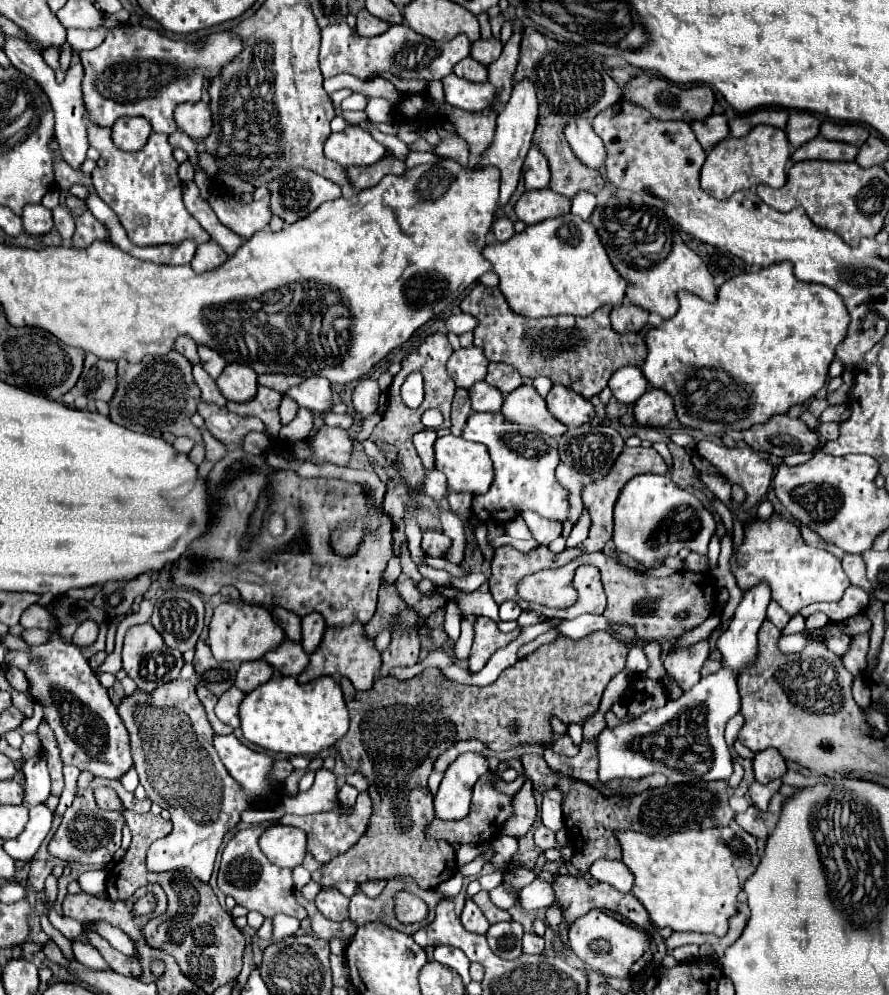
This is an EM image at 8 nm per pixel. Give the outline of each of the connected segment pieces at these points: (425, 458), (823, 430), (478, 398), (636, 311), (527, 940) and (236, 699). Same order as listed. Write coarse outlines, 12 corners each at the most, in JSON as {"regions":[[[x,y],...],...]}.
{"regions":[[[431,429],[419,431],[413,445],[423,461],[425,471],[433,465],[433,443],[437,433]],[[821,423],[819,435],[827,441],[839,437],[839,423]],[[485,381],[469,389],[473,411],[499,411],[501,391]],[[637,305],[611,311],[617,333],[639,333],[649,313]],[[523,935],[523,953],[543,953],[543,937]],[[227,689],[215,707],[217,717],[239,727],[239,703],[245,693]]]}

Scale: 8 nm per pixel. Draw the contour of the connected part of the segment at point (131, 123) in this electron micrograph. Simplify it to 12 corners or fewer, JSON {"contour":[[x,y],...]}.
{"contour":[[143,117],[115,121],[113,143],[139,151],[151,135]]}

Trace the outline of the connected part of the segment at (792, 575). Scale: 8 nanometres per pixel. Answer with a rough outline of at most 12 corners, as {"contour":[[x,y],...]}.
{"contour":[[777,511],[745,523],[729,565],[791,617],[839,601],[841,561]]}

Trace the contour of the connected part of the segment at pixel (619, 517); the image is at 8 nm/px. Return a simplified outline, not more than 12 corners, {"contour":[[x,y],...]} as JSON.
{"contour":[[665,475],[614,507],[615,547],[645,567],[707,553],[715,519]]}

